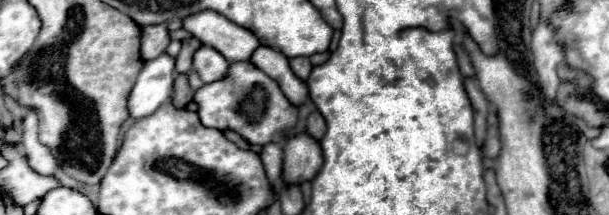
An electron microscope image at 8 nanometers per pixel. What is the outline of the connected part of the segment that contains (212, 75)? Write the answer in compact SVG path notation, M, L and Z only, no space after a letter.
M201 46L193 56L193 68L199 72L199 76L205 84L211 84L211 82L223 80L227 76L229 62L215 48Z

